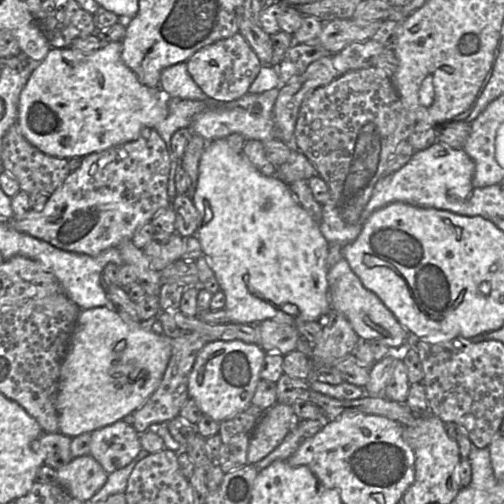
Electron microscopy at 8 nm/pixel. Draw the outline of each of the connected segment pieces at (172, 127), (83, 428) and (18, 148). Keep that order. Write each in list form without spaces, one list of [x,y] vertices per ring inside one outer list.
[[[180,62],[165,68],[161,72],[160,90],[168,98],[169,113],[165,120],[155,126],[157,133],[165,142],[169,158],[170,172],[168,180],[168,198],[170,202],[177,195],[175,177],[181,159],[172,150],[171,137],[178,129],[189,128],[206,141],[226,138],[230,134],[240,134],[245,140],[267,141],[274,138],[273,108],[279,94],[278,88],[246,95],[225,103],[213,103],[194,82],[187,70],[187,63]]]
[[[106,307],[81,310],[60,368],[56,397],[59,432],[70,437],[92,433],[122,420],[143,405],[163,378],[171,357],[171,340],[166,335],[156,334],[144,323],[133,321],[122,310],[119,313]]]
[[[14,123],[2,140],[1,160],[5,171],[19,183],[20,189],[31,193],[44,192],[52,194],[71,173],[68,159],[47,155],[33,146],[22,134],[18,123]]]

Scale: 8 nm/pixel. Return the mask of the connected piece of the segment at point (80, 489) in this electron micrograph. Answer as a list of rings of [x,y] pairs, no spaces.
[[[90,454],[72,459],[57,469],[58,484],[71,496],[86,502],[107,481],[108,473]]]

